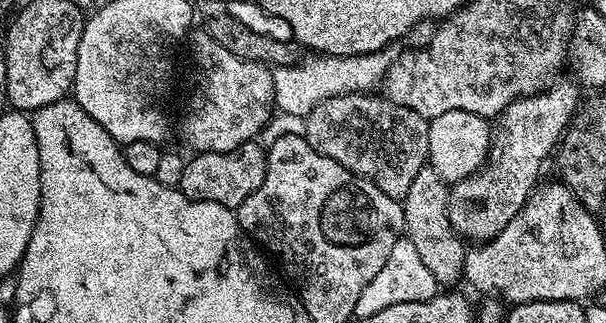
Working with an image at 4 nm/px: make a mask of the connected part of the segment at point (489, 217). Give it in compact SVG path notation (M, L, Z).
M574 80L558 81L540 92L509 103L507 110L497 118L499 126L494 126L486 165L472 177L450 186L449 223L453 223L455 232L468 242L492 241L509 219L521 211L540 184L543 160L556 152L565 130L572 124L571 112L579 105L580 86Z

